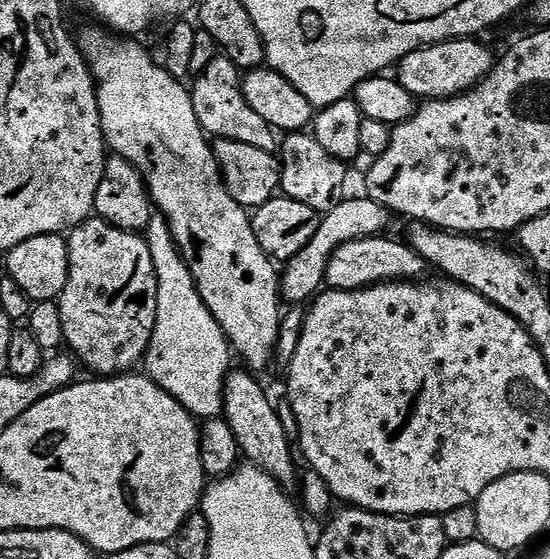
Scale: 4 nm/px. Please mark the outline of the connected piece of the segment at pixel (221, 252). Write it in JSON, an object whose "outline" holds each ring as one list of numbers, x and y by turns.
{"outline":[[94,25,91,31,77,32,76,42,90,65,90,74,94,76,94,85,98,88,98,108,107,148,120,158,127,159,142,175,153,206,170,225,178,252,184,257,196,281,204,305,208,305,212,317,216,317,237,358,239,355,251,372,259,373,276,359,278,330,284,311,280,271,275,260,260,249,248,211,237,204,225,188,222,173,214,159,214,148,196,117,187,84,181,79,173,79,165,66,159,60,157,63,133,38,119,37]]}

